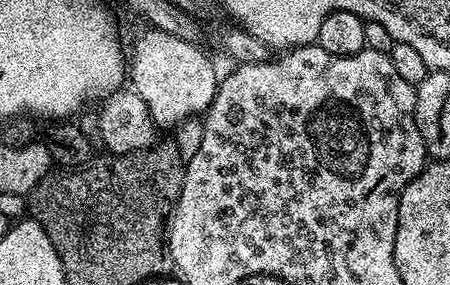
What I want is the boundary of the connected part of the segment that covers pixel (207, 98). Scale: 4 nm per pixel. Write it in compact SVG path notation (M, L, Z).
M145 29L130 47L130 87L146 101L157 128L175 128L192 116L203 116L216 96L218 74L202 46L179 40L169 33Z

